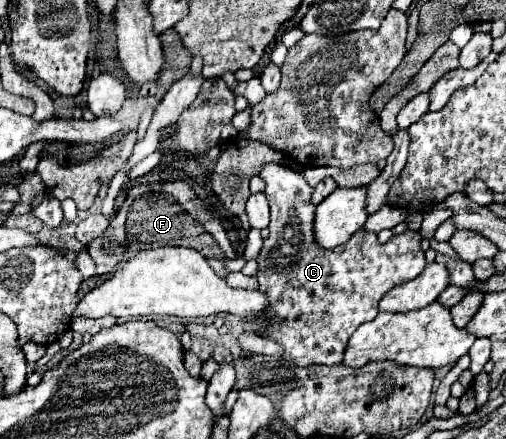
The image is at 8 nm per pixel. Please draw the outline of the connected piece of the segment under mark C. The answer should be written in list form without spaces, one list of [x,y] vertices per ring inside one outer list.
[[[264,164],[258,176],[260,176],[260,178],[264,180],[264,184],[266,184],[264,194],[266,194],[266,198],[268,198],[268,204],[270,204],[270,214],[272,214],[272,218],[270,218],[270,226],[268,226],[270,236],[264,240],[264,246],[262,246],[262,250],[260,250],[258,258],[256,258],[256,262],[258,262],[258,272],[256,272],[256,278],[258,278],[258,284],[260,284],[260,286],[258,286],[258,290],[260,290],[262,294],[266,294],[266,296],[268,296],[268,300],[270,300],[270,312],[274,312],[274,328],[270,328],[270,336],[264,336],[264,338],[270,338],[270,340],[274,340],[274,342],[282,344],[282,346],[284,346],[282,358],[284,358],[286,362],[296,364],[296,366],[312,366],[312,364],[340,364],[340,362],[342,362],[342,352],[344,352],[344,348],[346,348],[346,344],[348,344],[348,338],[356,332],[356,328],[358,328],[360,324],[370,322],[370,320],[374,320],[374,318],[376,318],[376,314],[378,314],[378,300],[380,300],[380,298],[382,298],[382,296],[384,296],[390,288],[394,288],[394,286],[398,286],[398,284],[402,284],[402,282],[408,282],[408,280],[416,278],[416,276],[424,270],[426,260],[424,260],[424,252],[422,252],[422,248],[420,248],[422,236],[420,236],[420,232],[408,230],[408,232],[404,232],[404,234],[392,236],[386,244],[378,244],[376,234],[366,232],[366,230],[358,230],[358,232],[352,236],[352,240],[348,240],[346,244],[336,246],[336,248],[332,248],[332,250],[324,250],[324,248],[320,248],[320,246],[314,242],[314,236],[312,236],[312,222],[314,222],[314,210],[316,210],[316,206],[310,202],[312,186],[306,182],[306,178],[302,176],[302,172],[296,172],[296,170],[288,168],[288,166],[282,166],[282,164]]]

